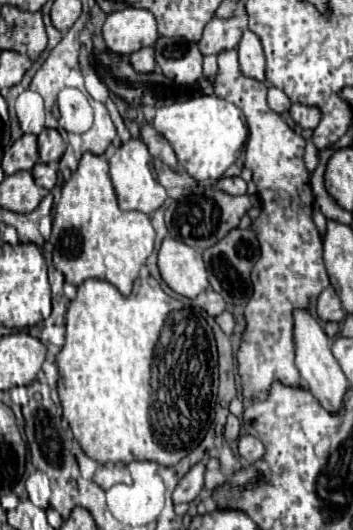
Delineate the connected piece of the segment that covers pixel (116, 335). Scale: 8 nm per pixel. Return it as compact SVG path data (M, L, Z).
M152 276L136 278L130 296L122 296L110 282L90 278L78 286L78 296L70 302L66 314L66 344L56 356L60 370L58 396L74 438L82 450L100 464L154 460L162 466L174 466L178 458L182 458L178 450L162 450L162 446L154 442L154 434L150 434L150 350L154 350L158 330L162 330L162 322L166 322L166 314L170 314L170 302L174 302L174 298L170 298Z

